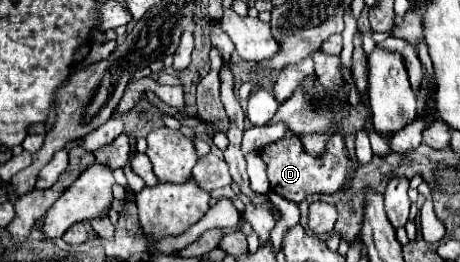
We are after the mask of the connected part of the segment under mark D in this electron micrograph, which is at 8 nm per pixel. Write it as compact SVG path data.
M288 131L280 141L262 147L260 157L268 165L268 179L270 179L272 191L282 195L288 201L294 201L294 203L302 203L308 195L314 195L314 193L332 195L332 193L340 191L346 183L348 167L350 167L350 159L346 155L346 145L344 145L342 135L332 135L324 157L314 159L302 149L298 135Z

